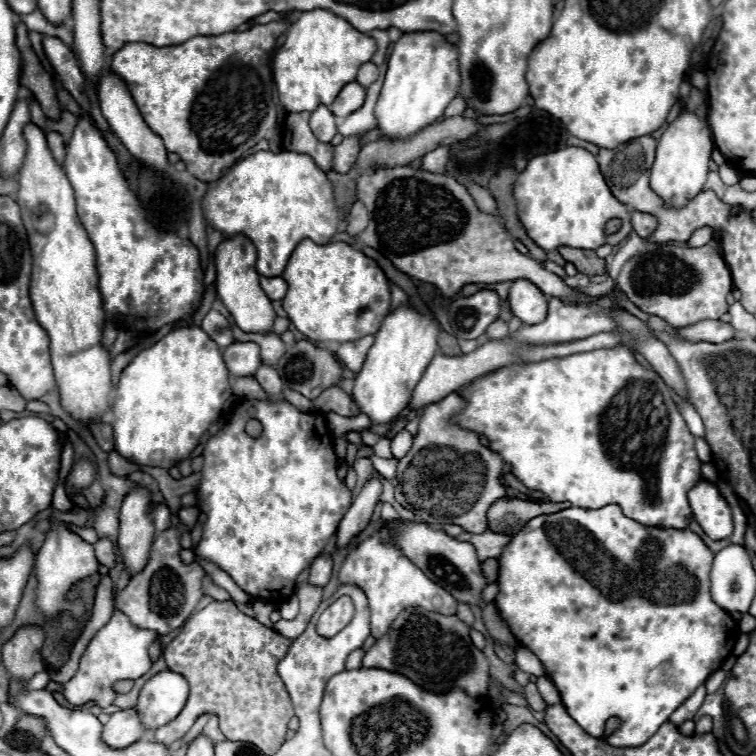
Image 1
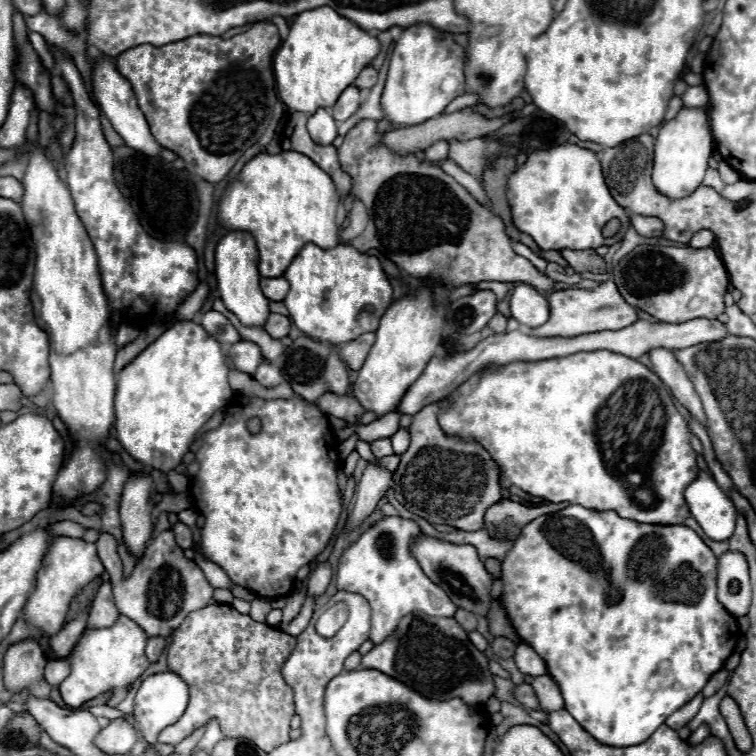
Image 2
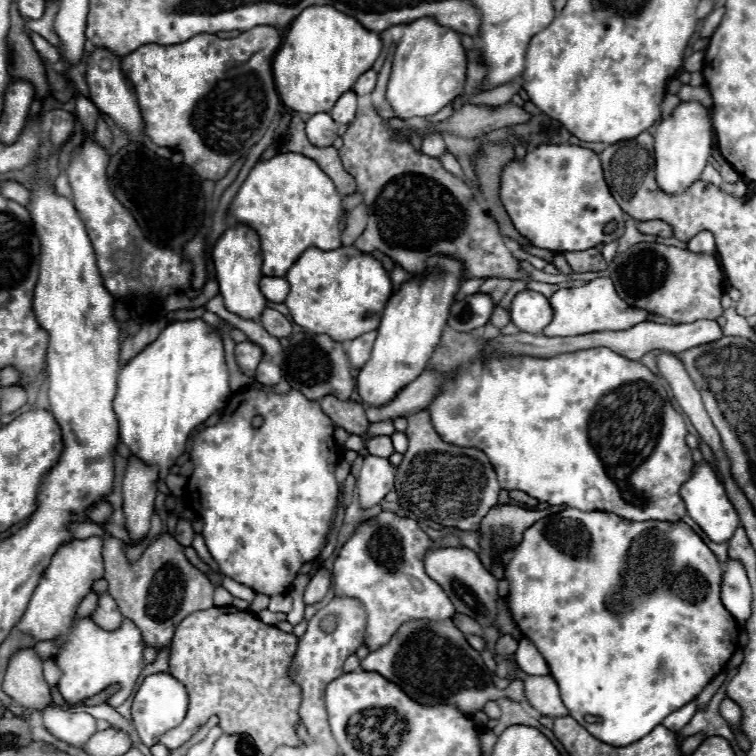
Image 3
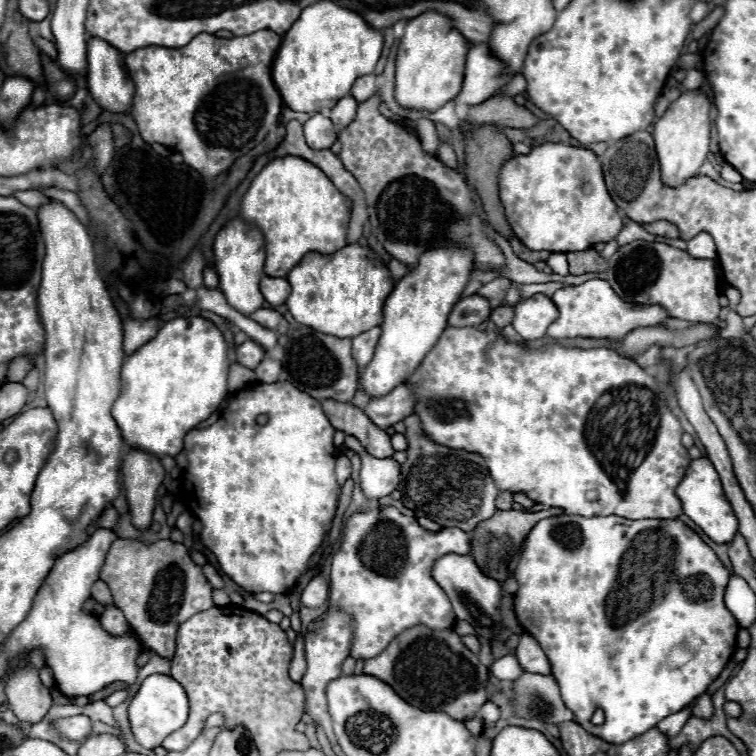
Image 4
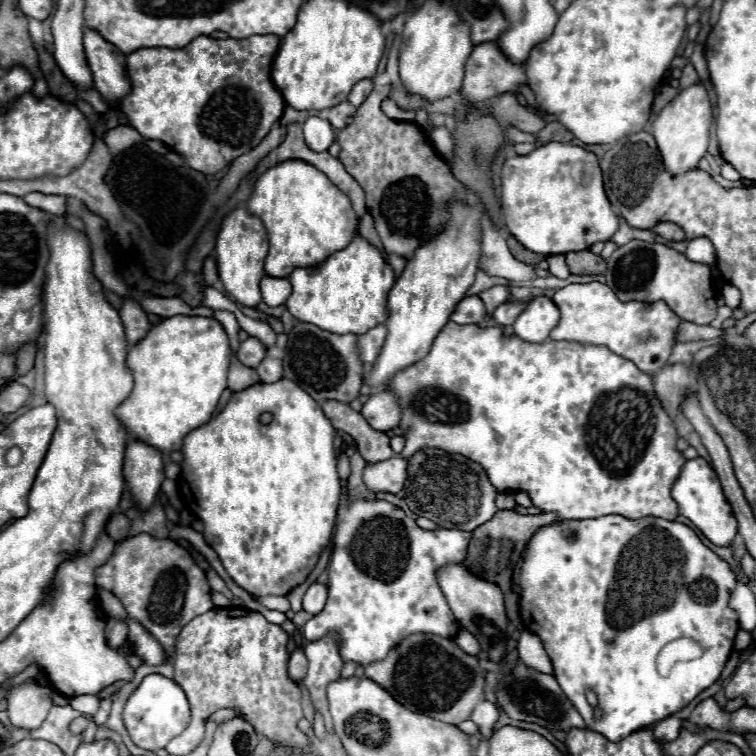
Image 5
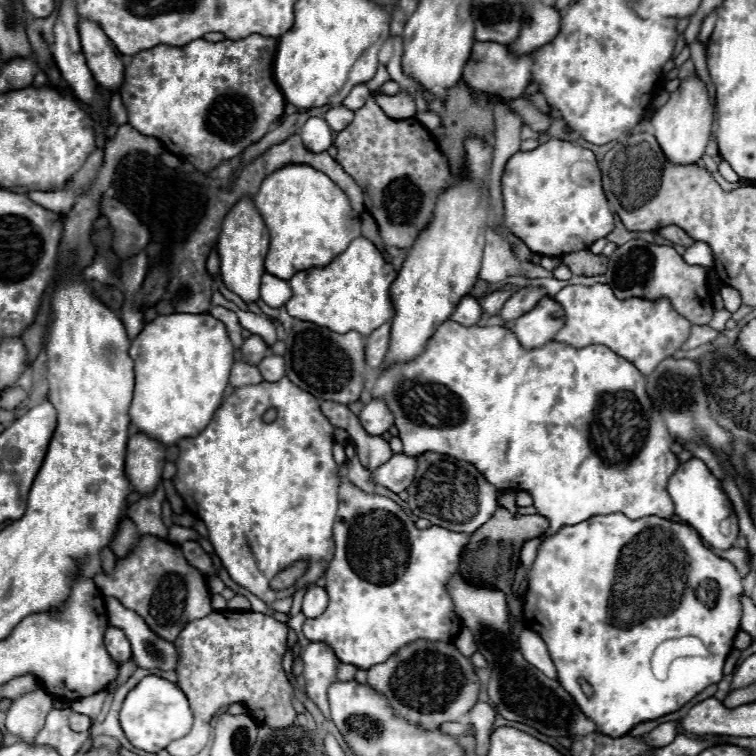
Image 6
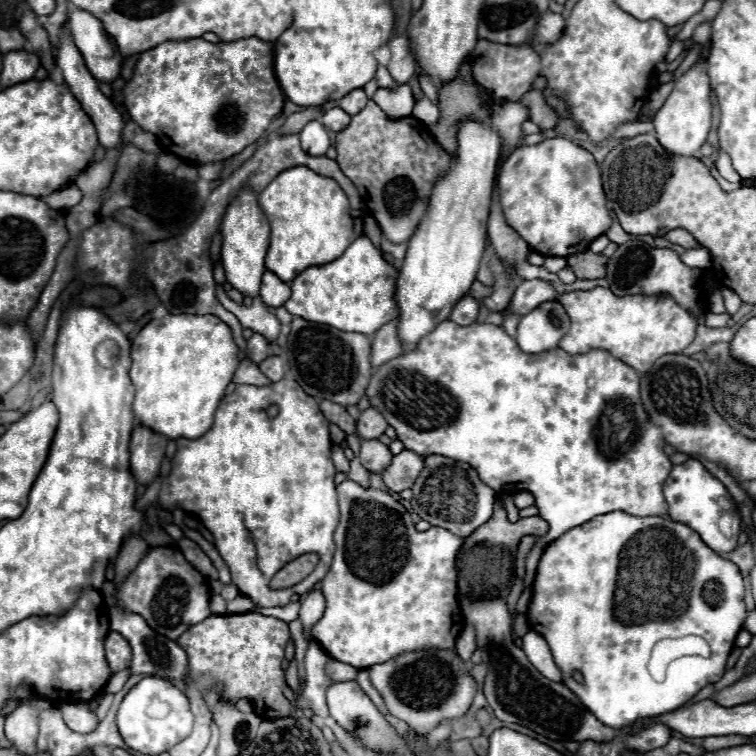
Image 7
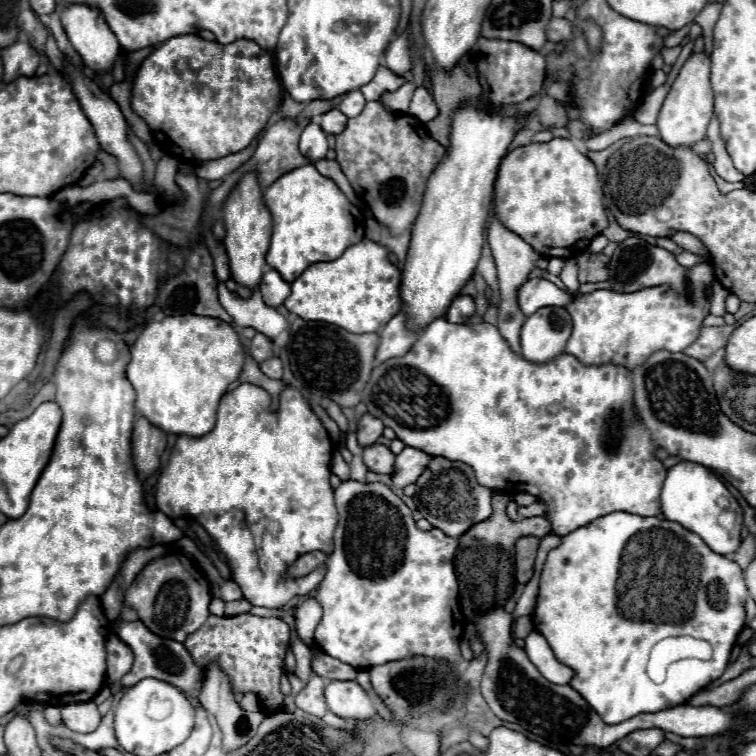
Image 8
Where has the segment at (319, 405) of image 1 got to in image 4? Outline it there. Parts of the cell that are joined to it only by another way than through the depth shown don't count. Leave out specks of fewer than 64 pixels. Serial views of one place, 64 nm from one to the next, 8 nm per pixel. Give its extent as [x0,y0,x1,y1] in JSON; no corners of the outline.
[322,398,394,458]

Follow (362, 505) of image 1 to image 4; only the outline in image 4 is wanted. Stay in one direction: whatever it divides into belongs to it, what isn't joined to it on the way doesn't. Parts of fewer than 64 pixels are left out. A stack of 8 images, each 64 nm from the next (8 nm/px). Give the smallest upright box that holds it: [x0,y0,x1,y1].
[345,435,400,498]

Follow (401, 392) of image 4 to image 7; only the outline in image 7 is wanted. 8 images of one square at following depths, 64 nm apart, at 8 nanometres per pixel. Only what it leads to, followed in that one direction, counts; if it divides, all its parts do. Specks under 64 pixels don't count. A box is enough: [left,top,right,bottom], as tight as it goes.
[356,408,388,440]

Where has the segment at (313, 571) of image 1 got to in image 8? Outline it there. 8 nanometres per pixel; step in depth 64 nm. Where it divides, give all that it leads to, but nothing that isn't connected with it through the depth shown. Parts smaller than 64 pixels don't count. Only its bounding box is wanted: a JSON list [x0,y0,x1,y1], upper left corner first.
[296,598,322,646]

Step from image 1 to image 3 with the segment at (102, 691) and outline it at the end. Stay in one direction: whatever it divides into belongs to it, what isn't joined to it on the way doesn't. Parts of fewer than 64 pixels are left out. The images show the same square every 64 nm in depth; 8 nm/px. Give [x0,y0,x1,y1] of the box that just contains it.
[18,536,144,708]

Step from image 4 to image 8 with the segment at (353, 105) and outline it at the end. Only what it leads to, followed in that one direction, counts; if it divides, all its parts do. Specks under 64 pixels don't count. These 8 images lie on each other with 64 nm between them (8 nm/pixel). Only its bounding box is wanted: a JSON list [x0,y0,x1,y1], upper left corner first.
[320,110,348,134]

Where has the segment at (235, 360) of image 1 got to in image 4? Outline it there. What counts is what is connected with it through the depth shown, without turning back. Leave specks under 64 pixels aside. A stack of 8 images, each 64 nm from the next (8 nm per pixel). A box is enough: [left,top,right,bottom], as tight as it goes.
[236,340,264,370]

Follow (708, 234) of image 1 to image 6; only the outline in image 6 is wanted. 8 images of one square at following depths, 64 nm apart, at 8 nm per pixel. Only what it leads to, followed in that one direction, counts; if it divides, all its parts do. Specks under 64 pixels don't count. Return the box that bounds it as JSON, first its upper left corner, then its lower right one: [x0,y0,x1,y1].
[682,242,714,266]

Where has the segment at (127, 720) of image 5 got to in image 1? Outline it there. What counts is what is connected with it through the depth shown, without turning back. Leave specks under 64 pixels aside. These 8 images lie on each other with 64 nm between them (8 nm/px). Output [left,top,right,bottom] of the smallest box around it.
[136,670,188,730]

